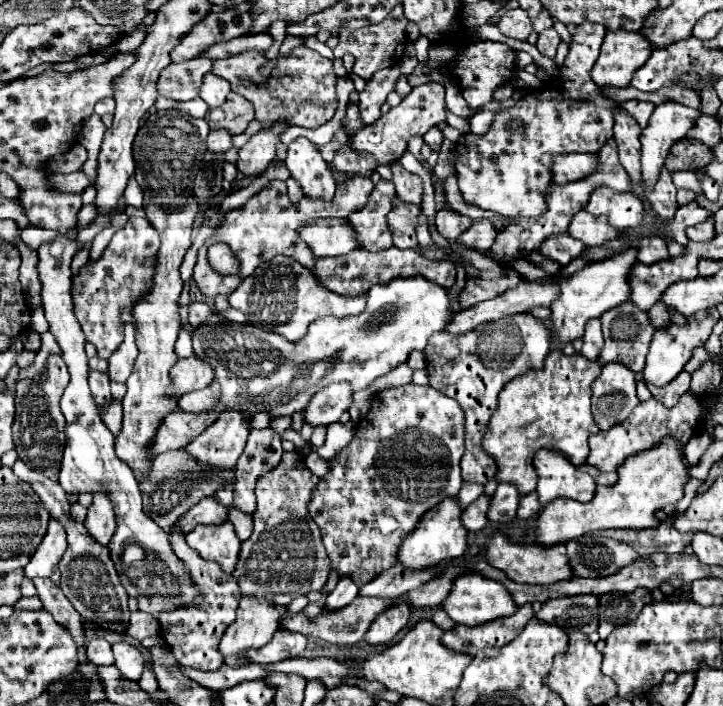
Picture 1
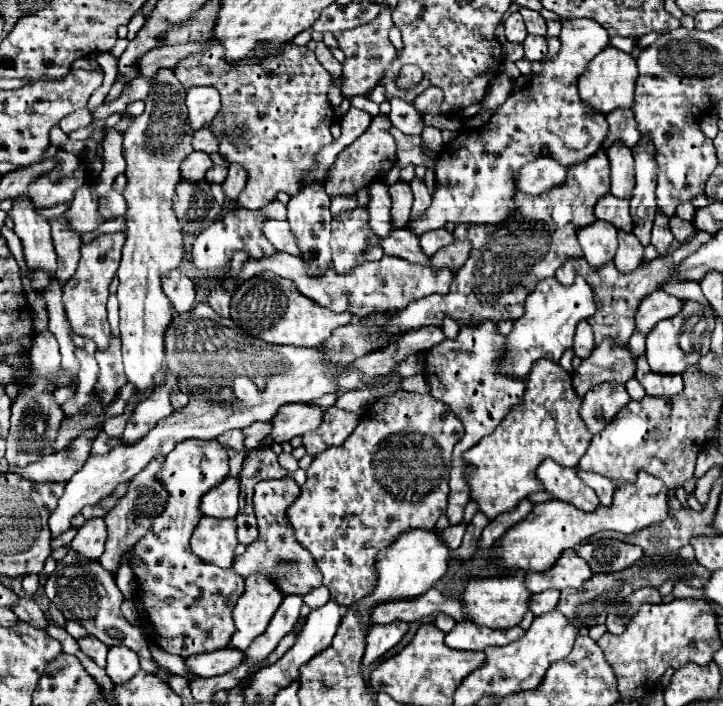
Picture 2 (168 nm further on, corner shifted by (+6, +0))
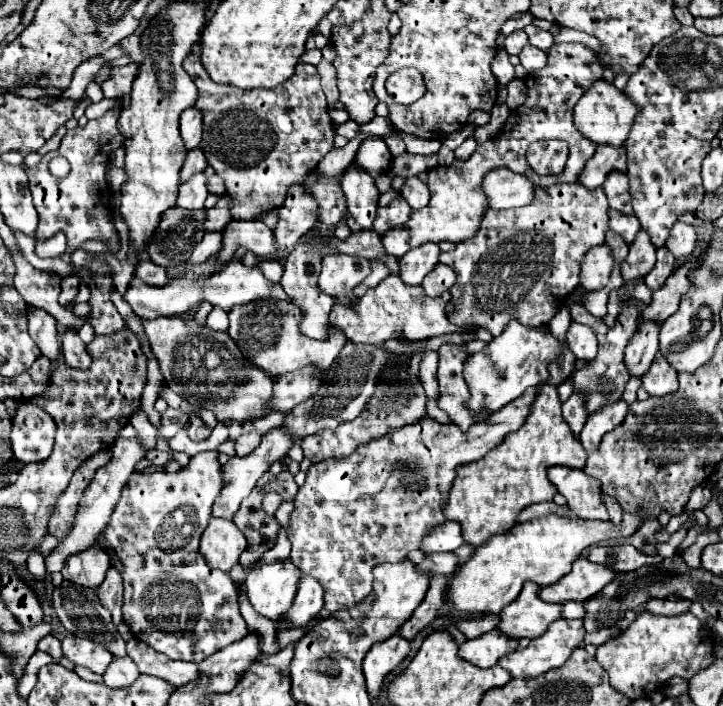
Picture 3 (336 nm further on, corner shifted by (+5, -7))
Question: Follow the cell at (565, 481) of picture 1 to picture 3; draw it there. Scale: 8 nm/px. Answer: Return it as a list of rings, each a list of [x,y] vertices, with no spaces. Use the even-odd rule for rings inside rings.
[[[550,467],[548,479],[556,485],[568,501],[568,509],[580,519],[608,521],[608,511],[602,501],[602,485],[598,479],[586,475],[582,469],[570,467]]]

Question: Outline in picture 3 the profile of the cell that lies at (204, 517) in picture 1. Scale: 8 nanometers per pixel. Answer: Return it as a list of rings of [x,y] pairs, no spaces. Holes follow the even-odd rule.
[[[274,427],[274,429],[270,429],[270,431],[262,437],[262,443],[260,443],[250,455],[246,455],[246,457],[238,457],[238,455],[232,457],[232,459],[222,467],[222,479],[226,479],[226,481],[224,481],[224,485],[222,485],[222,491],[220,491],[218,499],[214,501],[212,517],[232,519],[234,513],[238,511],[242,499],[248,497],[248,493],[254,489],[254,485],[256,485],[256,481],[262,477],[262,473],[268,471],[268,467],[270,467],[274,461],[278,461],[280,457],[284,457],[284,455],[288,453],[288,449],[292,447],[292,443],[294,443],[294,437],[288,435],[286,429]]]

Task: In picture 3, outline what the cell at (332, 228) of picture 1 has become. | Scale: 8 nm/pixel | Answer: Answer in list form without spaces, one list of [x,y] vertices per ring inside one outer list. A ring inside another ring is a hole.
[[[230,221],[228,227],[222,231],[222,249],[216,257],[216,269],[222,271],[226,263],[234,259],[240,249],[250,249],[252,253],[274,259],[278,253],[274,251],[274,235],[272,229],[262,221]]]

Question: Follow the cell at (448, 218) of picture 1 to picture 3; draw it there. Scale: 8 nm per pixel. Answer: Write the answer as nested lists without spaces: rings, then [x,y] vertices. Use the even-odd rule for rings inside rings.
[[[426,243],[422,247],[416,247],[414,251],[408,251],[400,259],[398,277],[404,279],[406,285],[422,285],[426,273],[430,273],[438,265],[438,255],[440,249],[436,243]]]

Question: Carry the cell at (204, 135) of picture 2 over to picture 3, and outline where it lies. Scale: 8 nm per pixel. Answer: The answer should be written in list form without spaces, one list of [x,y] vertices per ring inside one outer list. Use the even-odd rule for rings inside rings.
[[[196,147],[196,149],[192,149],[190,153],[188,153],[188,157],[186,157],[186,163],[184,163],[184,167],[182,167],[182,183],[186,183],[194,173],[200,173],[200,171],[204,171],[206,169],[206,157],[204,157],[204,153]]]

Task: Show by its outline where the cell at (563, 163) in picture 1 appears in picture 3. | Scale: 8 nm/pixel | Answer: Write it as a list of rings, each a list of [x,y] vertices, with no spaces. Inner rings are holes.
[[[510,169],[490,171],[482,181],[482,191],[486,191],[486,199],[490,199],[488,209],[522,207],[534,199],[534,185],[530,179]]]

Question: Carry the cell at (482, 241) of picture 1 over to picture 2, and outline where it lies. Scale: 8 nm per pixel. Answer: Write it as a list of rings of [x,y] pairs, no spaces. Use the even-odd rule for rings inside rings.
[[[455,240],[453,244],[441,248],[441,252],[437,252],[433,256],[433,268],[441,270],[441,268],[449,268],[451,272],[457,272],[465,260],[469,258],[471,252],[471,242],[469,240]]]

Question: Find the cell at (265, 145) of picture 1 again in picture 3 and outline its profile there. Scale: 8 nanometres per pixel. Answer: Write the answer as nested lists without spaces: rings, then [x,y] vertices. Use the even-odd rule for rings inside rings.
[[[222,195],[212,209],[206,209],[204,231],[222,231],[226,227],[226,223],[232,221],[228,207],[230,207],[230,197]]]

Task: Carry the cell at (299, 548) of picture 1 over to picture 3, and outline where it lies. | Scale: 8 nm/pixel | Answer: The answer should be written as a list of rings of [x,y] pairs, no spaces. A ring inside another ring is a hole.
[[[266,493],[264,495],[264,511],[266,513],[270,513],[270,515],[274,515],[276,513],[276,509],[280,507],[280,503],[282,503],[282,499],[280,499],[280,495],[276,495],[276,493]]]

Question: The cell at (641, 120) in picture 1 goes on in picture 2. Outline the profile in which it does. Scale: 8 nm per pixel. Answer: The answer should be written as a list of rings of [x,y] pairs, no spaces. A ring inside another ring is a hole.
[[[619,110],[607,116],[609,122],[609,136],[603,144],[603,148],[611,146],[615,140],[625,142],[629,148],[633,148],[639,142],[639,132],[637,132],[637,122],[633,116],[633,110]]]

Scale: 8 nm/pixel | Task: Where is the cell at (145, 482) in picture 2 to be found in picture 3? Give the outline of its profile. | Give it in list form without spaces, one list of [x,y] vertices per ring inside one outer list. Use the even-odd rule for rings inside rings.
[[[110,569],[106,575],[106,581],[96,591],[98,599],[102,599],[102,605],[110,611],[112,621],[118,625],[122,621],[122,577],[116,569]]]

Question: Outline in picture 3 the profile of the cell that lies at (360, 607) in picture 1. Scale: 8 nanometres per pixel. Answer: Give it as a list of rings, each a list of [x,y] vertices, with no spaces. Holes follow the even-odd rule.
[[[482,615],[478,619],[470,619],[470,621],[462,621],[458,623],[458,629],[468,637],[468,639],[476,639],[492,629],[496,629],[500,623],[498,615]]]

